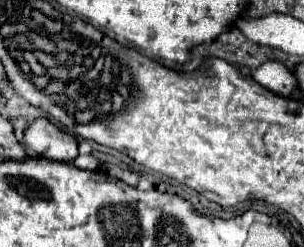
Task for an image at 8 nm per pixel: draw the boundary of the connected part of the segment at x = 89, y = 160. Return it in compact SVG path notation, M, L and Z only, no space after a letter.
M79 155L75 161L73 161L73 165L75 167L79 167L79 169L99 169L99 159L97 157L93 157L93 155Z

